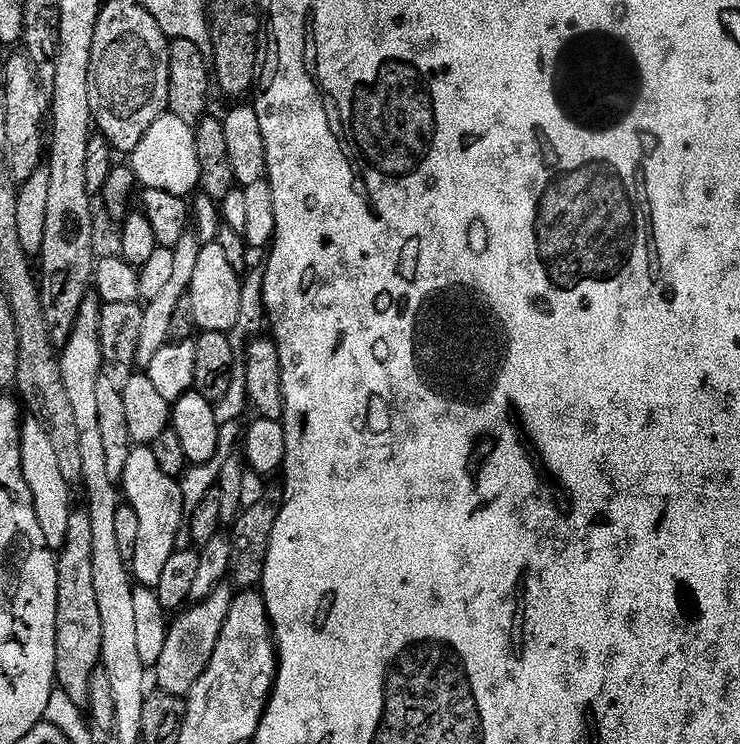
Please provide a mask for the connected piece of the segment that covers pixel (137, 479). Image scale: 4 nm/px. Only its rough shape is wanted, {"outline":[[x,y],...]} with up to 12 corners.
{"outline":[[151,447],[126,458],[122,496],[138,514],[130,561],[155,590],[186,524],[179,483]]}

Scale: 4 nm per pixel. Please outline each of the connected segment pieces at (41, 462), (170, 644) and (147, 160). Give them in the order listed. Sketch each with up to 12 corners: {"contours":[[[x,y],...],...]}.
{"contours":[[[42,422],[21,423],[22,474],[46,546],[66,542],[73,489]],[[218,585],[169,625],[157,687],[185,697],[208,668],[233,589]],[[158,117],[130,153],[144,188],[199,189],[193,125]]]}

